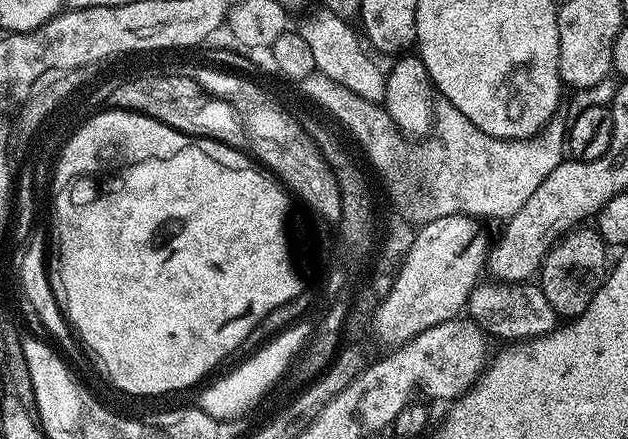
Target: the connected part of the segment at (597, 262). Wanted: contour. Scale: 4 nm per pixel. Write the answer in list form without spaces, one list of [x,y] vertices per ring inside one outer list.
[[[593,227],[572,230],[549,250],[539,270],[539,286],[558,318],[572,319],[587,311],[591,299],[599,292],[607,276],[605,251],[606,241]]]

